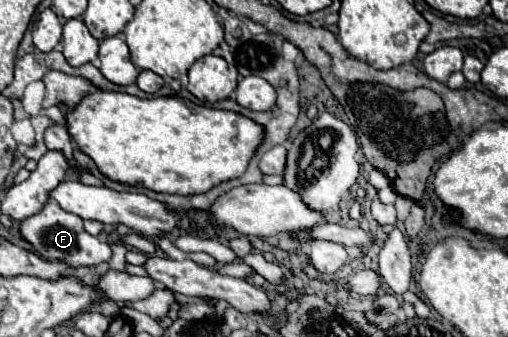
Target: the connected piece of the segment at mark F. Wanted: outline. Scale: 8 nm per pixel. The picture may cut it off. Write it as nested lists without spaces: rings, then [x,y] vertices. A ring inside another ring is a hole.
[[[46,202],[46,206],[36,216],[26,218],[20,224],[20,232],[34,246],[34,250],[46,260],[66,260],[68,264],[98,266],[98,264],[108,262],[112,256],[112,250],[106,242],[102,242],[96,236],[90,236],[84,230],[82,220],[76,214],[62,210],[56,202]]]

